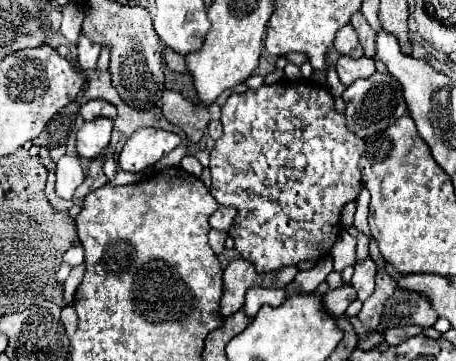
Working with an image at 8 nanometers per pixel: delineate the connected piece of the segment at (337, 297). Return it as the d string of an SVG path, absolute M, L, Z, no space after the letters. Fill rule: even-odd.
M340 286L322 296L322 304L326 312L330 312L330 316L334 318L340 318L352 300L356 300L356 292L352 286Z

